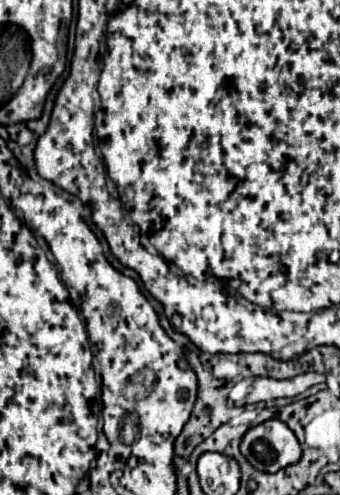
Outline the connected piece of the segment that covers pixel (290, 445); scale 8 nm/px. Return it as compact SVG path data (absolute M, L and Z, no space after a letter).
M268 420L250 428L240 444L240 452L260 472L278 472L302 458L296 434L282 420Z

